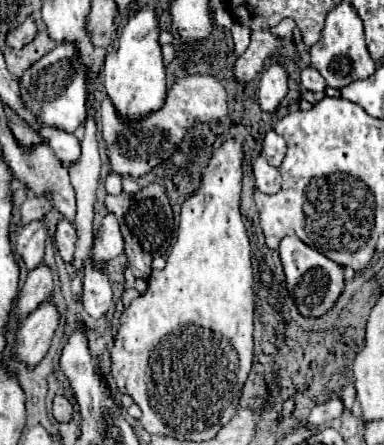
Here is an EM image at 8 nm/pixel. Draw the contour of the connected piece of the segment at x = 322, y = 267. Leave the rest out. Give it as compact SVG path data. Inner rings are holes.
M286 236L280 242L280 260L284 264L284 274L286 274L286 288L290 296L294 298L298 310L304 316L322 316L326 314L336 298L342 294L344 288L344 268L332 260L328 260L324 254L318 250L306 246L300 238L296 236Z

